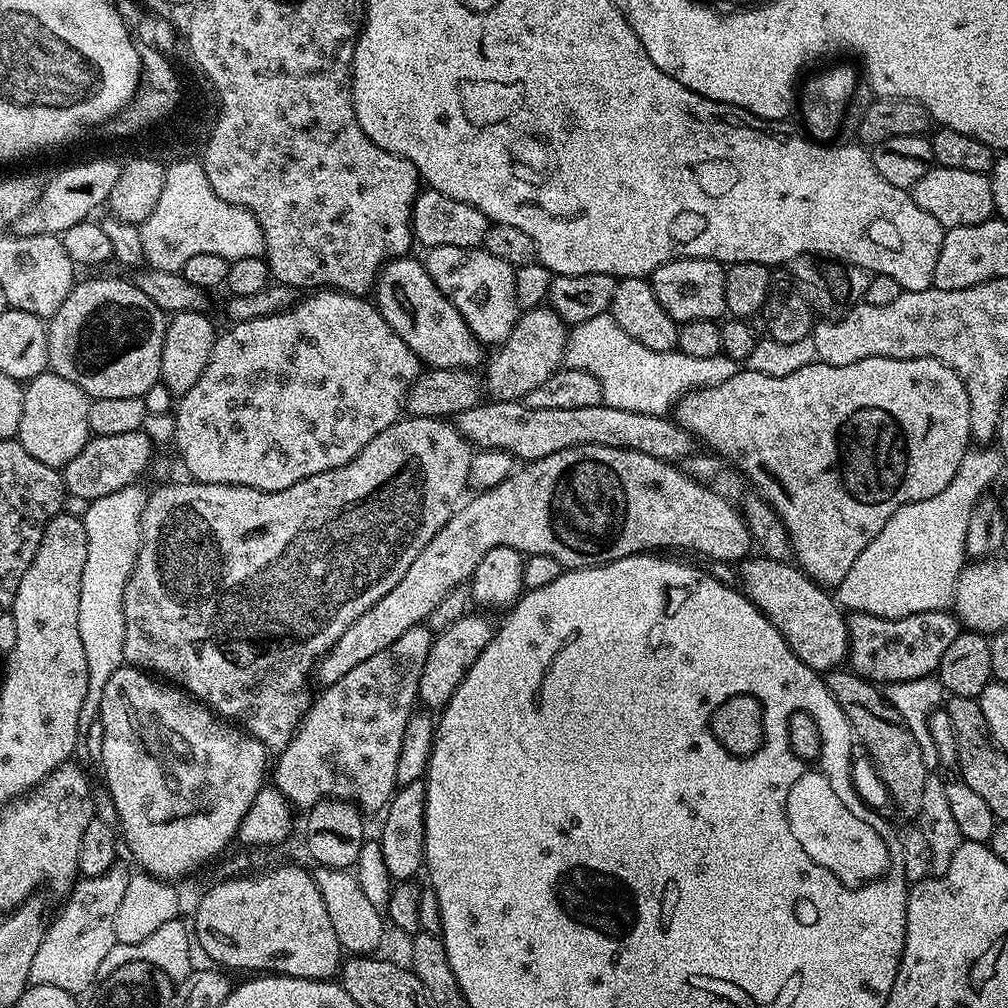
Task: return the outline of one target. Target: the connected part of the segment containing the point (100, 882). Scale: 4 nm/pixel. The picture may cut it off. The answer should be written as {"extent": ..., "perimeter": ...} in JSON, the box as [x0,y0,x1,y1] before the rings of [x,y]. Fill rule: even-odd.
{"extent":[31,862,131,995],"perimeter":[[[117,862],[101,875],[79,879],[67,893],[62,910],[51,919],[31,963],[32,984],[58,986],[72,995],[87,993],[97,981],[96,971],[116,943],[114,917],[126,894],[131,871]]]}

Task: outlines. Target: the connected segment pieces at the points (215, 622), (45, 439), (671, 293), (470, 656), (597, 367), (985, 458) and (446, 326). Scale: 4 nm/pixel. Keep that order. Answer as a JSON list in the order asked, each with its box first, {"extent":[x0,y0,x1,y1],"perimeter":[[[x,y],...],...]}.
[{"extent":[124,416,473,754],"perimeter":[[[408,416],[399,418],[382,430],[353,460],[346,462],[346,466],[302,478],[286,490],[263,492],[237,484],[195,482],[164,482],[156,486],[158,488],[151,489],[140,519],[138,558],[124,591],[124,664],[143,668],[145,672],[183,688],[189,696],[195,696],[201,704],[211,708],[223,719],[235,722],[249,736],[264,743],[265,748],[279,754],[294,738],[304,713],[310,707],[310,695],[304,687],[308,684],[308,676],[310,680],[313,675],[316,663],[327,654],[330,646],[334,646],[334,642],[338,642],[338,638],[342,638],[342,634],[346,634],[351,624],[358,622],[358,618],[362,618],[362,614],[366,614],[366,610],[378,602],[378,598],[386,598],[386,594],[390,594],[390,590],[402,582],[402,574],[410,570],[414,558],[422,554],[426,542],[430,542],[430,538],[434,538],[442,526],[446,526],[454,506],[461,503],[465,495],[463,492],[468,488],[473,451],[473,445],[447,419]]]},{"extent":[18,370,90,469],"perimeter":[[[46,370],[27,381],[22,402],[22,426],[18,437],[26,454],[38,458],[46,466],[63,469],[90,438],[88,430],[88,405],[90,397],[58,373]]]},{"extent":[650,256,728,324],"perimeter":[[[697,256],[671,260],[652,272],[650,283],[654,298],[658,298],[662,310],[666,310],[666,314],[680,324],[691,320],[719,321],[728,312],[725,271],[725,265],[718,260],[703,260]]]},{"extent":[418,614,494,710],"perimeter":[[[469,614],[458,618],[458,622],[454,622],[454,626],[433,635],[430,654],[426,658],[426,666],[422,670],[418,697],[419,703],[425,709],[440,710],[450,702],[454,690],[458,690],[462,678],[468,673],[470,666],[478,658],[478,654],[482,650],[486,650],[486,646],[492,640],[493,631],[494,624],[491,624],[486,617]]]},{"extent":[564,314,737,416],"perimeter":[[[610,314],[589,318],[569,331],[564,351],[564,364],[574,370],[586,370],[598,378],[605,404],[618,410],[634,410],[638,414],[668,416],[687,392],[697,388],[713,388],[726,378],[734,378],[737,361],[723,354],[714,358],[690,358],[679,350],[650,350],[642,342],[634,342]]]},{"extent":[834,447,1000,620],"perimeter":[[[973,447],[962,458],[958,474],[950,478],[946,490],[934,494],[934,498],[922,498],[922,502],[910,502],[894,510],[886,526],[878,530],[878,538],[858,554],[846,578],[836,585],[834,599],[841,609],[891,620],[947,609],[955,601],[956,583],[966,563],[966,526],[970,526],[970,514],[987,493],[984,491],[999,478],[1000,459],[999,447]]]},{"extent":[374,255,486,369],"perimeter":[[[411,255],[391,260],[376,277],[374,305],[394,334],[417,356],[421,365],[428,368],[479,369],[486,360],[486,348],[458,314],[458,310],[435,285],[425,265]]]}]

